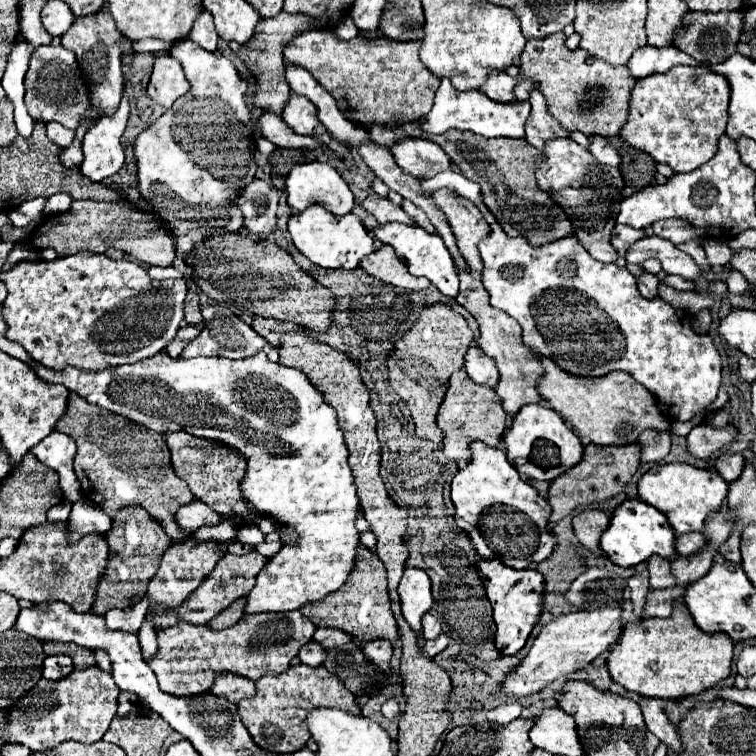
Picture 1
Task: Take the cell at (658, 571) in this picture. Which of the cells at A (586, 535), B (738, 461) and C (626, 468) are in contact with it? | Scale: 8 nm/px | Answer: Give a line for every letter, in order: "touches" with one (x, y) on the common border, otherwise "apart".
A: apart
B: apart
C: apart

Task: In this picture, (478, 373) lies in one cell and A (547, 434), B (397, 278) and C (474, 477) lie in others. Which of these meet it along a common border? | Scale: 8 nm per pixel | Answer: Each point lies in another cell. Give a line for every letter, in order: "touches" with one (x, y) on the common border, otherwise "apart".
A: apart
B: apart
C: apart

